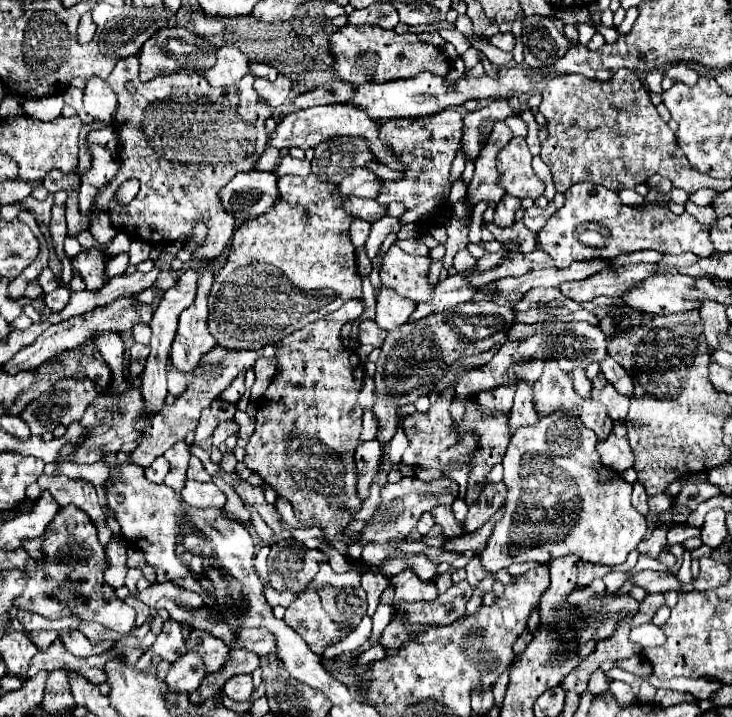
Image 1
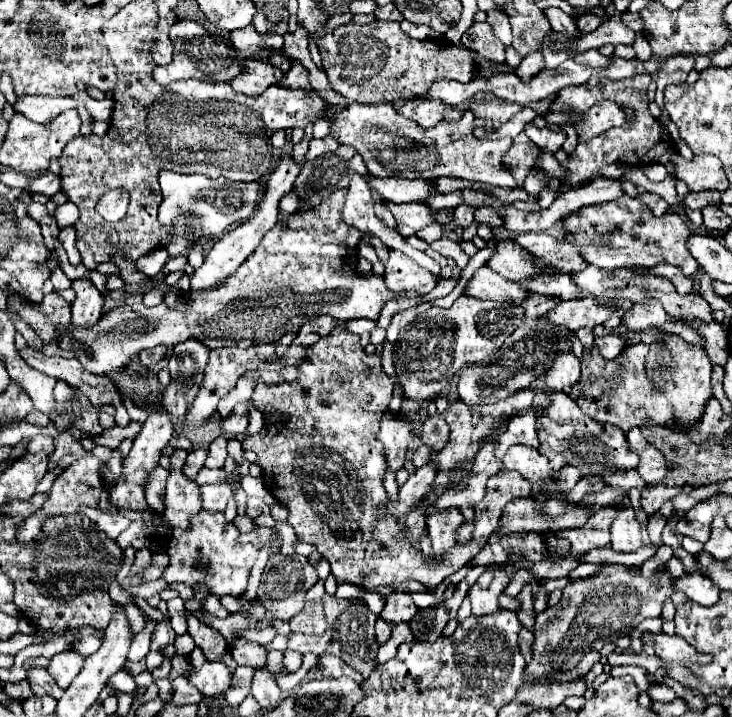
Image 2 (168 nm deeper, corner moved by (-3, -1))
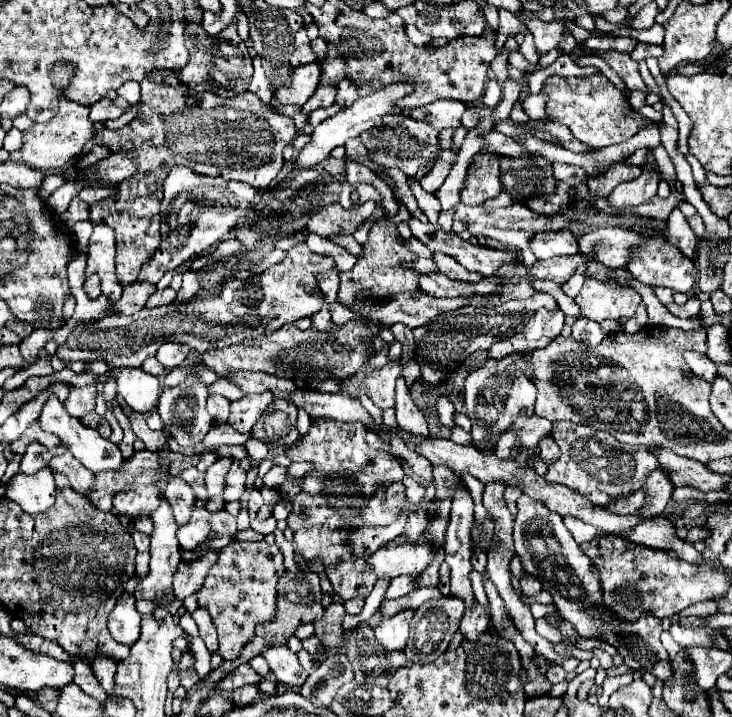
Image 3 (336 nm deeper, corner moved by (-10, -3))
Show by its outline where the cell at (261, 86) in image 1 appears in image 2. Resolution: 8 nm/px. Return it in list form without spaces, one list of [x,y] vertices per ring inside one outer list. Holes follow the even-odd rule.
[[[294,61],[292,69],[284,75],[284,81],[280,85],[288,87],[288,89],[302,89],[302,91],[312,89],[310,79],[308,79],[308,69],[300,61]]]

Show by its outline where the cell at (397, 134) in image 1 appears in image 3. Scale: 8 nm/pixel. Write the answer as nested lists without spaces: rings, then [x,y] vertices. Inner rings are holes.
[[[435,101],[433,105],[425,105],[423,109],[411,109],[407,113],[409,117],[429,123],[435,129],[445,129],[445,127],[459,127],[461,125],[461,115],[465,111],[465,105],[461,101]]]

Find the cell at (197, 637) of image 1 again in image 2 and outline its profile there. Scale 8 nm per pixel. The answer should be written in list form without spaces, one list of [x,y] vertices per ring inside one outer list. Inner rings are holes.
[[[238,639],[234,643],[232,649],[232,657],[238,665],[248,665],[248,667],[264,667],[266,659],[268,659],[268,647],[260,645],[256,641],[248,641],[248,639]]]

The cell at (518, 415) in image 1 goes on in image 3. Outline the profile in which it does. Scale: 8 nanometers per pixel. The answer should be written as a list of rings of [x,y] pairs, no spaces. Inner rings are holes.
[[[554,443],[554,445],[547,445],[547,447],[541,447],[541,451],[539,451],[539,459],[541,459],[545,465],[557,461],[557,457],[559,457],[559,448],[556,443]]]

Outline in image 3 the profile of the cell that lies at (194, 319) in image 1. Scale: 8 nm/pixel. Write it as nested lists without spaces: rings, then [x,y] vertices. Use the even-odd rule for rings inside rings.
[[[189,373],[189,377],[183,383],[179,383],[177,387],[167,387],[161,393],[157,411],[159,411],[165,427],[173,433],[173,437],[177,439],[177,443],[181,447],[191,447],[191,445],[199,443],[205,437],[205,433],[211,429],[211,415],[205,409],[207,395],[209,395],[207,385],[199,379],[197,373]]]

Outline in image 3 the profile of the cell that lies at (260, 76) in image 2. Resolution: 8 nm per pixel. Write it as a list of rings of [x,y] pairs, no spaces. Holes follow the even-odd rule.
[[[317,63],[301,65],[291,69],[289,81],[273,91],[273,99],[279,105],[303,105],[307,99],[315,93],[317,83],[319,83],[321,69]]]

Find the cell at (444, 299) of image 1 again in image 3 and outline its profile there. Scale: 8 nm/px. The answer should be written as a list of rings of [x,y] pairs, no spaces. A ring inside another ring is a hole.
[[[609,227],[609,229],[593,229],[585,235],[577,237],[579,253],[591,255],[593,259],[601,261],[609,269],[623,267],[629,257],[629,247],[639,243],[639,233],[623,227]]]

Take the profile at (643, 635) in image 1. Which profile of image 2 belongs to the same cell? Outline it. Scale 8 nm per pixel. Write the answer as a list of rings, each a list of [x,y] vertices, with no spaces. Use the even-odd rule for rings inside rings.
[[[644,633],[640,637],[644,643],[650,643],[656,651],[656,655],[666,661],[666,663],[710,663],[712,657],[704,655],[700,651],[696,651],[692,645],[688,645],[684,639],[680,639],[678,635],[654,635],[654,633]]]

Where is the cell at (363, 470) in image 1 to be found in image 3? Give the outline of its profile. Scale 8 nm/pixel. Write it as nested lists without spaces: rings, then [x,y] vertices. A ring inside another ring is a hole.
[[[399,377],[397,381],[395,413],[397,413],[397,425],[409,431],[411,437],[429,437],[429,425],[427,425],[425,413],[413,403],[403,377]]]

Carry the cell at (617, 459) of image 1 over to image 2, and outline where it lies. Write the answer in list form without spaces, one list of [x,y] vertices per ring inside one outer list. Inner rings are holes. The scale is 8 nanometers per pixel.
[[[640,427],[630,429],[626,437],[628,437],[628,443],[630,443],[630,449],[640,455],[640,465],[636,467],[640,477],[650,485],[662,483],[666,473],[672,469],[672,463],[668,463],[664,459],[664,455],[644,439]]]

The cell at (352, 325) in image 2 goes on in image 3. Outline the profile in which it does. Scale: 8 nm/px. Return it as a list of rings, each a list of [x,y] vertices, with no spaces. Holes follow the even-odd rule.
[[[335,303],[335,305],[331,307],[331,319],[333,319],[333,323],[339,325],[339,327],[347,325],[351,319],[357,319],[357,317],[359,317],[357,313],[351,313],[347,307],[343,307],[343,305],[339,305],[339,303]]]

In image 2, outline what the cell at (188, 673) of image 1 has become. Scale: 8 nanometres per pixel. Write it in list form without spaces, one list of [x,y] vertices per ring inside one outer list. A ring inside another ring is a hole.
[[[206,661],[202,669],[196,669],[188,675],[188,681],[204,695],[218,697],[224,695],[232,683],[232,671],[218,661]]]

